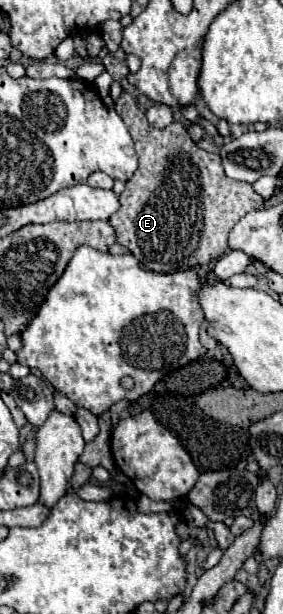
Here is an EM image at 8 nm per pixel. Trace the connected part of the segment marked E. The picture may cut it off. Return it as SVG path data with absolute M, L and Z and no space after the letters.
M121 92L121 96L115 100L115 112L125 122L139 156L139 168L127 180L125 190L119 196L121 208L109 218L109 224L117 232L117 242L129 248L131 254L153 272L189 270L195 266L205 266L215 262L229 248L227 246L229 230L247 212L261 210L265 198L259 196L251 184L229 178L223 172L221 158L217 154L197 148L197 144L189 138L187 130L179 122L173 122L163 130L151 128L147 124L145 114L137 108L135 100L127 92Z

